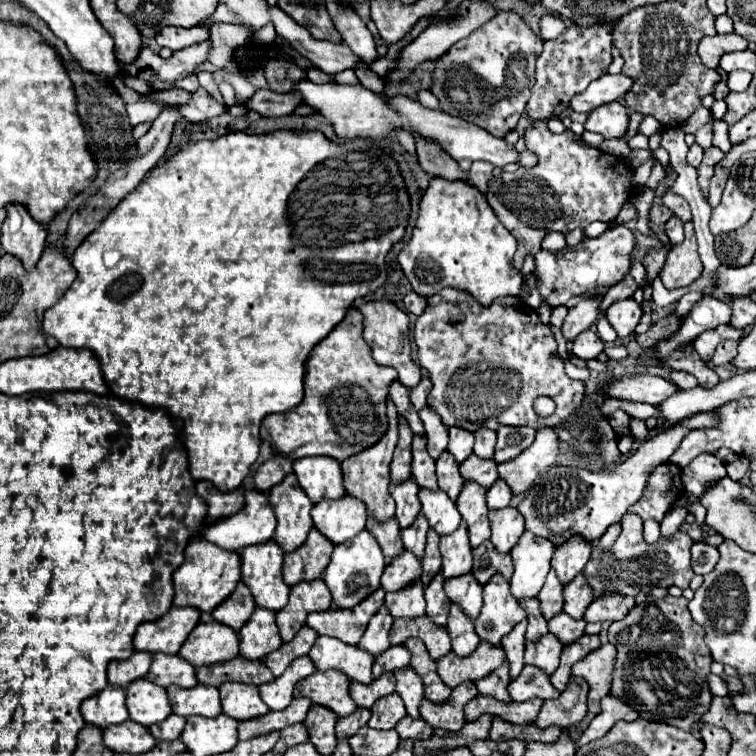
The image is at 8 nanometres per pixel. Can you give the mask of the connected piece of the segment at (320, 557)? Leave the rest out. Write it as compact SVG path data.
M313 527L301 547L297 547L291 553L285 553L283 563L285 583L295 585L299 581L313 581L321 577L325 567L329 565L333 547L335 545L323 533L317 533L317 529Z

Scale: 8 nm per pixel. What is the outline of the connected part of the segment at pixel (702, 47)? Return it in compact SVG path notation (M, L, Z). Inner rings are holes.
M725 33L725 35L713 35L713 37L703 37L699 43L699 57L701 61L715 69L719 65L719 59L723 53L731 53L731 51L745 51L747 49L747 41L737 35L737 33Z

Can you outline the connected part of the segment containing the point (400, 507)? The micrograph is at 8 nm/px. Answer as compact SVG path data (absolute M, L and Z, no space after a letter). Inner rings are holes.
M409 477L407 481L401 481L401 483L391 483L389 485L389 493L391 497L395 499L397 503L397 521L401 527L409 527L417 513L421 511L421 503L417 499L417 493L419 493L419 485L413 477Z

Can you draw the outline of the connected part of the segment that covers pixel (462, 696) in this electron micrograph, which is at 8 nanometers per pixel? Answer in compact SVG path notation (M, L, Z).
M465 681L451 691L451 697L445 703L433 703L429 699L421 701L419 713L431 727L441 727L447 731L457 731L465 723L463 707L465 703L477 695L477 687L473 681Z

